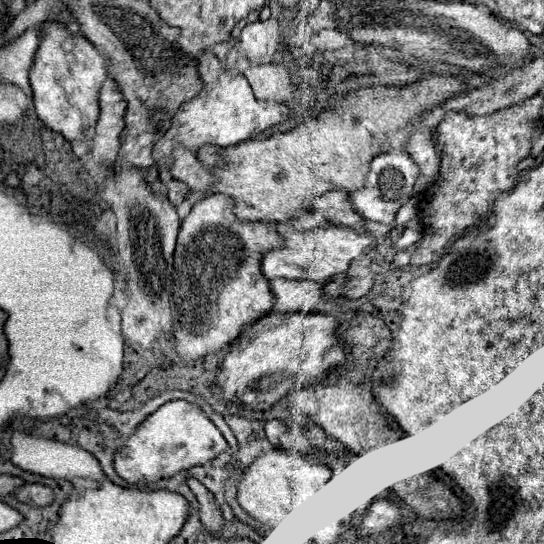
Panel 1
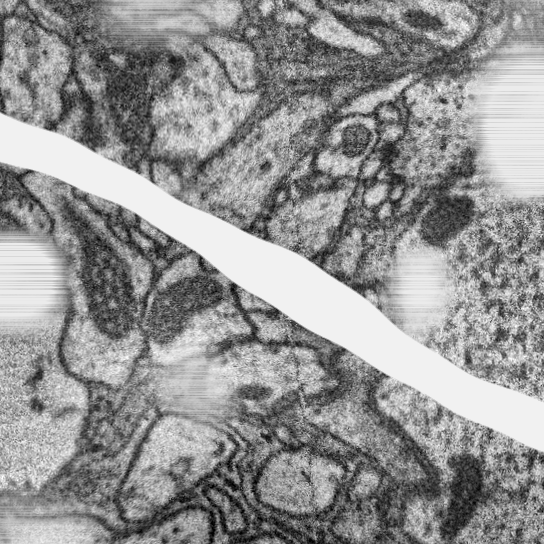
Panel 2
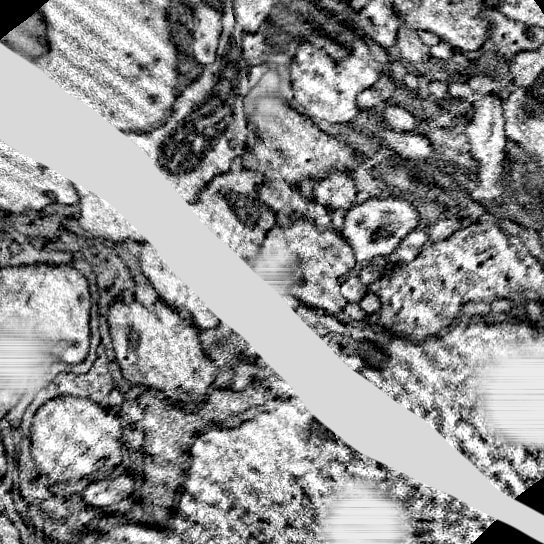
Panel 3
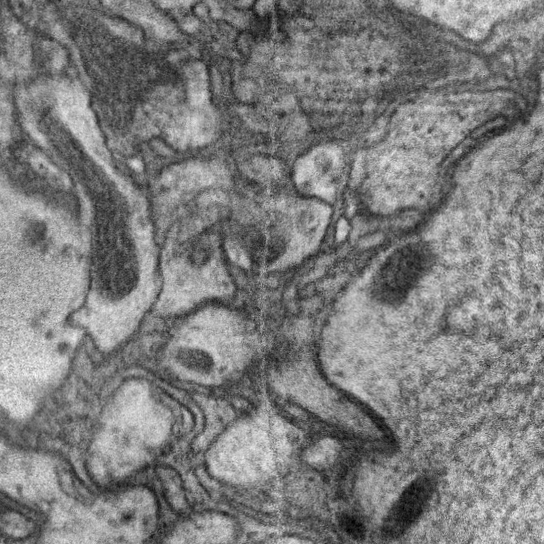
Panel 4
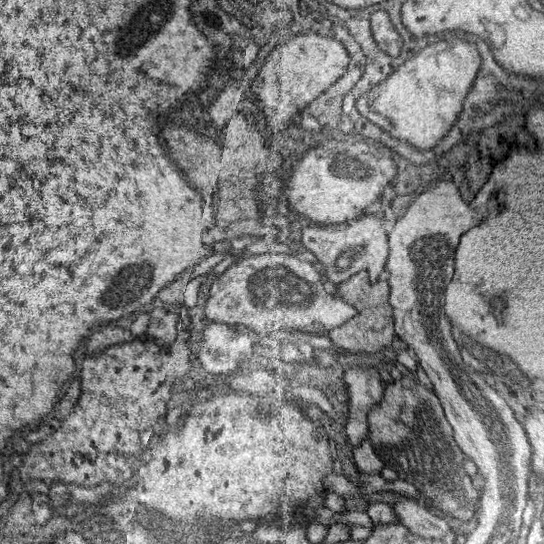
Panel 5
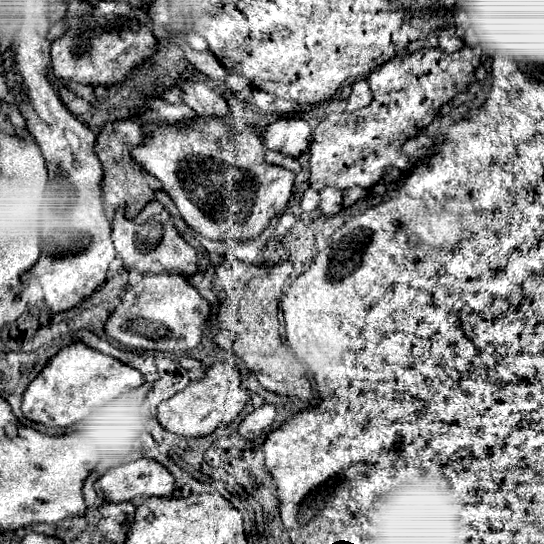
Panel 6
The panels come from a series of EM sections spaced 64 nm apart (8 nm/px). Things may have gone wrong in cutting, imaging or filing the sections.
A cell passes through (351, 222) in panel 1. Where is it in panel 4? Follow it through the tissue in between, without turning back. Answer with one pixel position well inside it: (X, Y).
(260, 169)

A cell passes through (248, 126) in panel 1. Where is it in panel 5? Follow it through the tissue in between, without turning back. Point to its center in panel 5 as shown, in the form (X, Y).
(365, 384)

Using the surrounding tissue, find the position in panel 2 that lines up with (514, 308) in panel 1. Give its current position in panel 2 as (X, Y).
(503, 243)

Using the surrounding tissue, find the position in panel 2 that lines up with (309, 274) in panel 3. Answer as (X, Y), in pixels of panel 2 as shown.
(305, 226)

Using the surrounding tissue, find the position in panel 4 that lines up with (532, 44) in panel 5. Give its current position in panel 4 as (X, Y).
(32, 476)

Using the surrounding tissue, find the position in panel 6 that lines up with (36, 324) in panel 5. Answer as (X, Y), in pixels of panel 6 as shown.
(452, 209)

